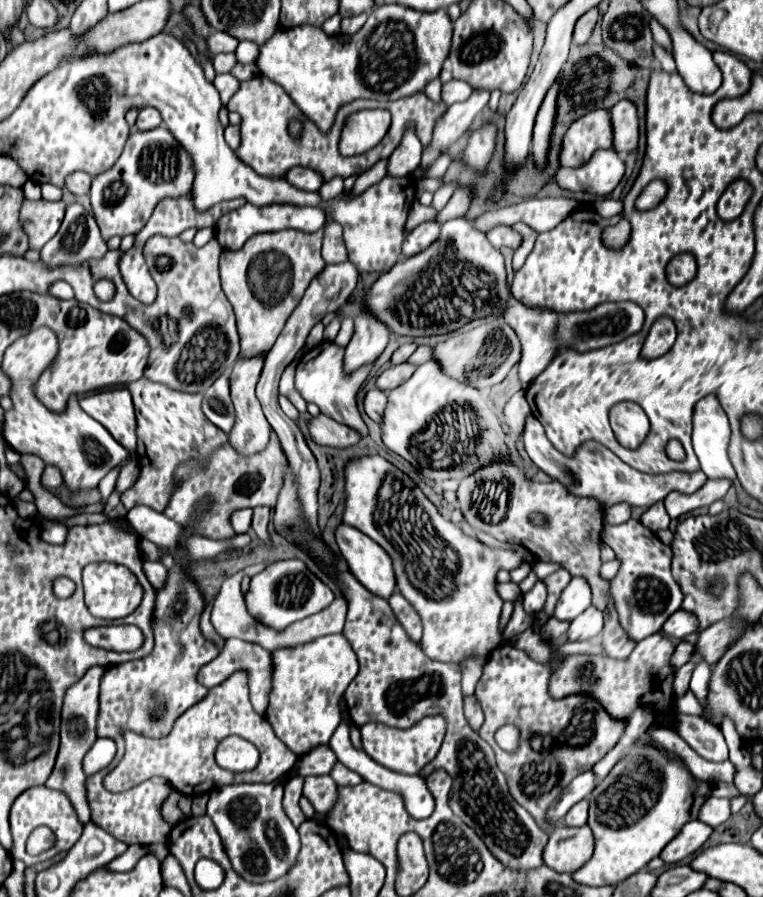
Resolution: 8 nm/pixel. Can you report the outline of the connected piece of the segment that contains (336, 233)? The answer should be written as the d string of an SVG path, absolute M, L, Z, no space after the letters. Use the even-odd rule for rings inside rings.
M330 221L324 227L322 257L326 263L342 263L348 259L348 253L344 249L344 241L342 241L342 229L340 229L340 225L336 225L336 221Z

